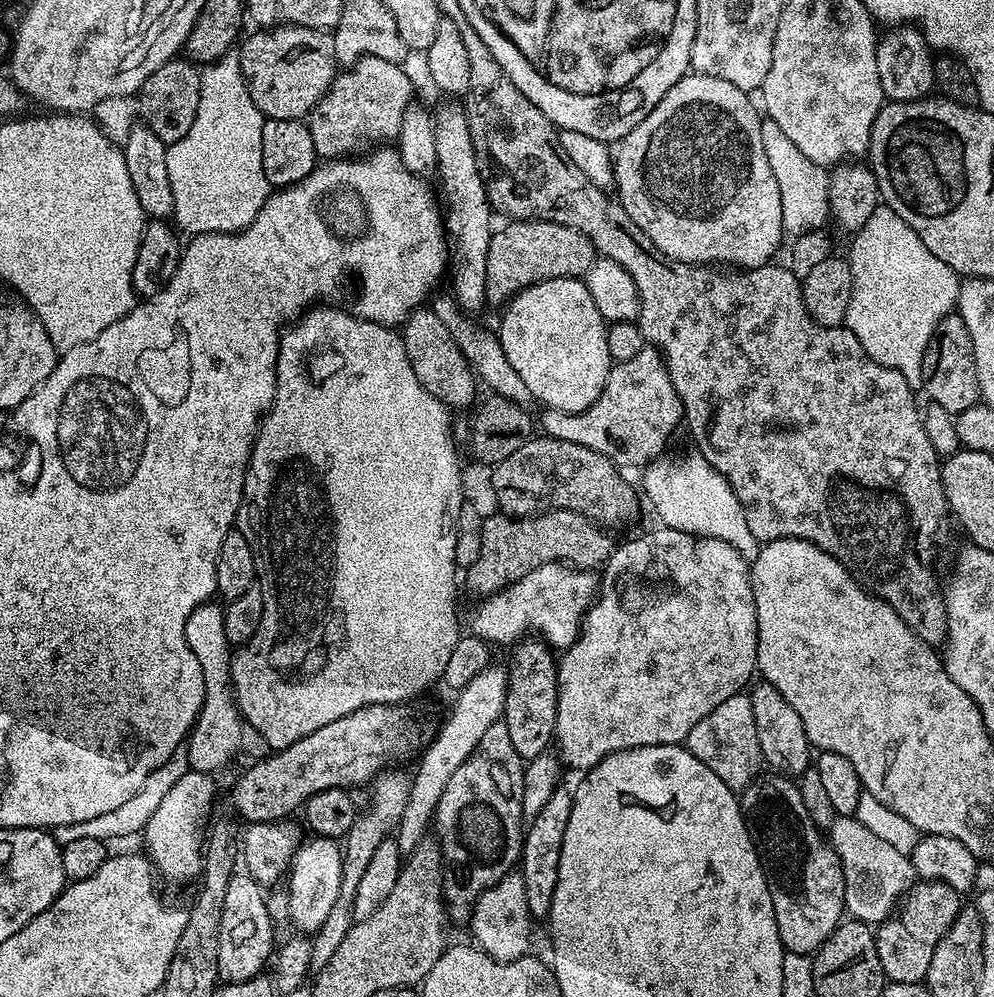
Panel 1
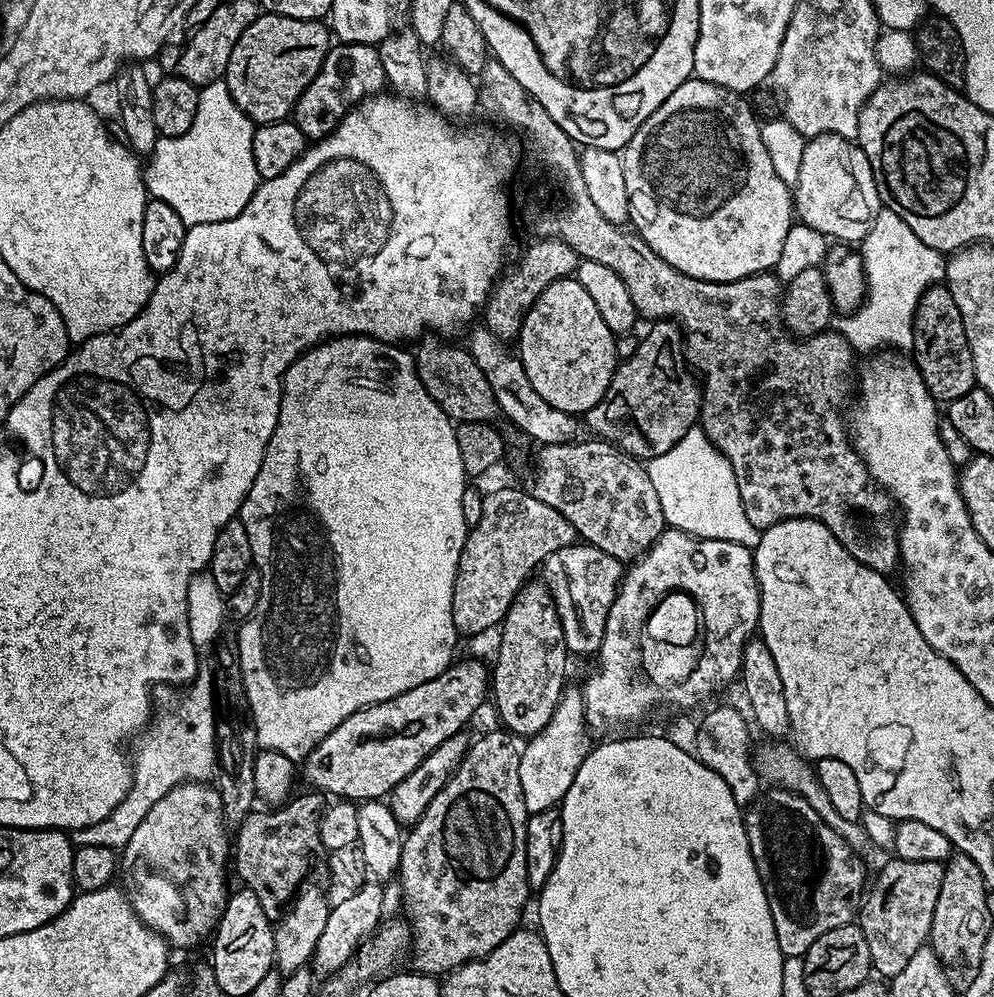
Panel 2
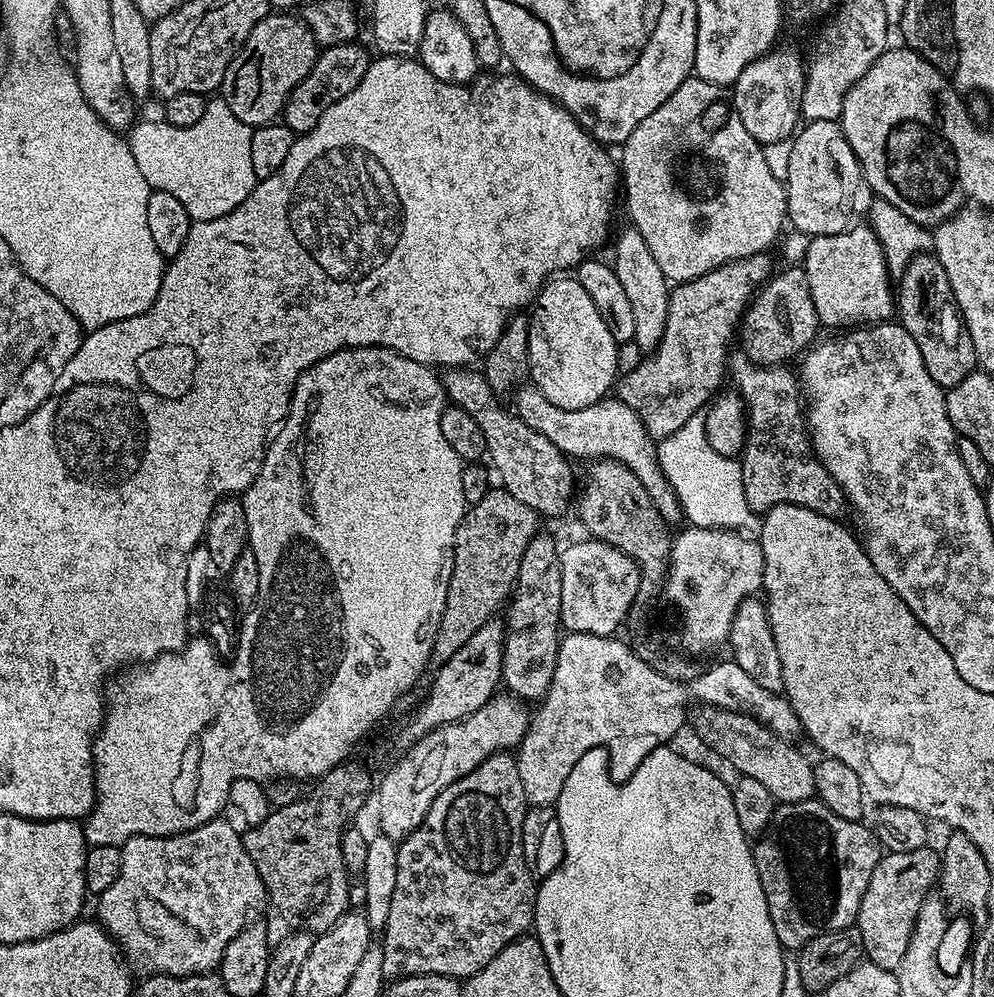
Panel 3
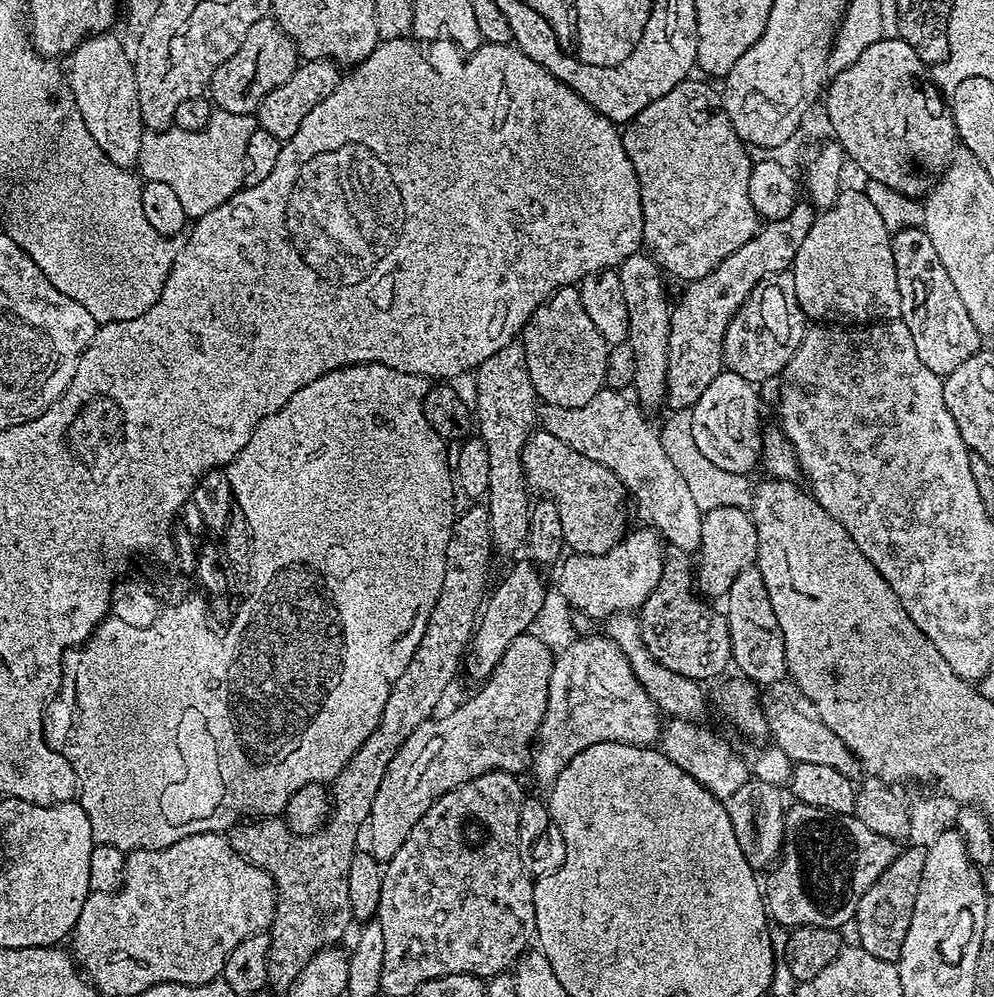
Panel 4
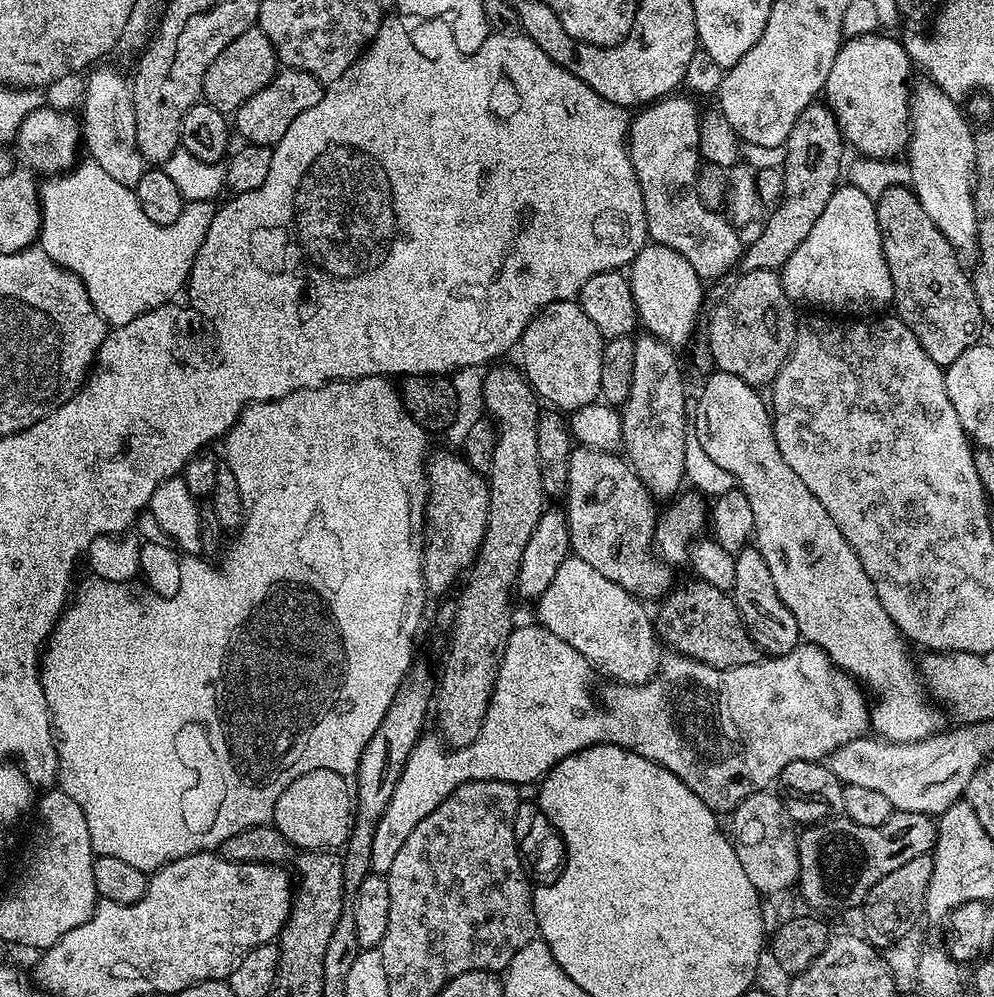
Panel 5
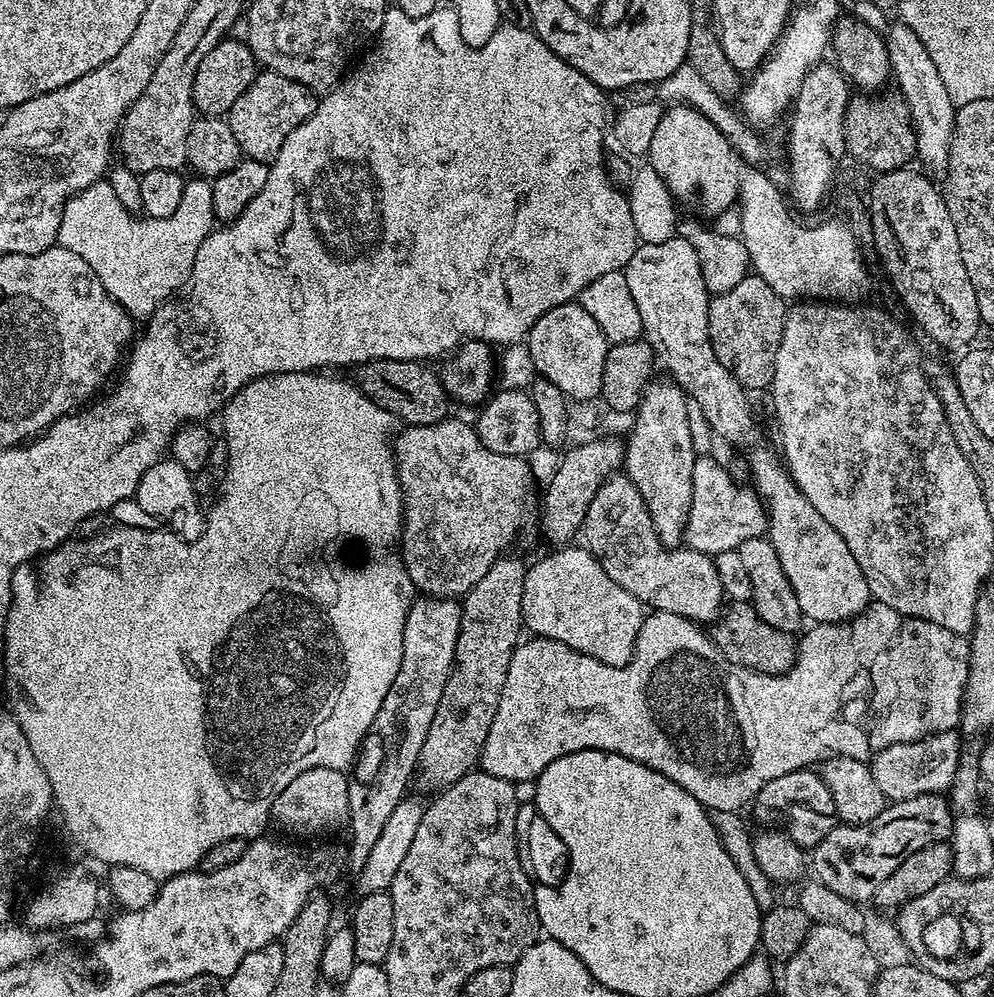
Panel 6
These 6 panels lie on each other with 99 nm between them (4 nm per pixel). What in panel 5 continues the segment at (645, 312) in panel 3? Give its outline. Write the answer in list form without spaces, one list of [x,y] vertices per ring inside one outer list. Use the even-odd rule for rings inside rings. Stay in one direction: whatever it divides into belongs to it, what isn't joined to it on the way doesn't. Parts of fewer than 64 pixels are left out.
[[[653,334],[644,335],[635,337],[634,382],[630,384],[630,394],[622,405],[622,448],[653,497],[672,498],[681,491],[680,483],[683,485],[686,480],[684,439],[690,434],[690,400],[688,404],[677,349]]]

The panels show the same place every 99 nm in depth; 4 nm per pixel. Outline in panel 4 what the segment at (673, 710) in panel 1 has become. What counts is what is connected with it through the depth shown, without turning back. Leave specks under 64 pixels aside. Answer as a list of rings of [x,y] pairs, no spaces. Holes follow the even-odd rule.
[[[720,506],[718,510],[703,513],[704,529],[698,551],[698,588],[705,597],[727,597],[732,583],[742,570],[756,564],[758,534],[756,524],[745,509],[738,506]]]

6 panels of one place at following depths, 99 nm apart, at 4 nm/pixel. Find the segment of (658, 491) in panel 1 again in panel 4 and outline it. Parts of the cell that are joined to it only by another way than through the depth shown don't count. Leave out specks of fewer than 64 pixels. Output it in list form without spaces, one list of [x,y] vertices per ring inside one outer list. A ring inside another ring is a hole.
[[[676,410],[671,415],[664,428],[662,426],[659,429],[662,446],[666,448],[666,453],[674,462],[675,469],[682,474],[691,496],[695,499],[695,505],[699,506],[703,513],[718,510],[720,506],[738,506],[747,509],[752,503],[754,491],[753,485],[751,483],[748,485],[749,477],[742,472],[731,472],[714,466],[714,462],[710,462],[710,458],[706,458],[706,454],[698,450],[698,445],[694,442],[691,411]]]

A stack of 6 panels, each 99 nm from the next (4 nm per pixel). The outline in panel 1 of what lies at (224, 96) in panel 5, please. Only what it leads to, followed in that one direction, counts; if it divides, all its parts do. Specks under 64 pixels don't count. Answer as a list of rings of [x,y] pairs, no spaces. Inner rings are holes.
[[[278,24],[275,28],[265,28],[256,30],[256,33],[245,42],[241,43],[238,48],[240,58],[240,69],[244,75],[244,81],[248,84],[250,90],[250,98],[254,98],[254,106],[258,106],[258,110],[265,118],[273,120],[274,118],[286,118],[287,120],[304,120],[308,113],[312,111],[321,98],[328,93],[328,88],[332,85],[332,81],[338,75],[338,65],[336,63],[336,55],[334,54],[334,38],[332,32],[323,28],[311,28],[310,26],[298,26],[297,24]]]

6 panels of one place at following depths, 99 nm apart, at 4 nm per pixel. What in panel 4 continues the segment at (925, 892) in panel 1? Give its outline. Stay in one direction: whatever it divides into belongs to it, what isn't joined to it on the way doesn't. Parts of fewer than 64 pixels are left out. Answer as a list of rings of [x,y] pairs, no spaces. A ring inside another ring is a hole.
[[[908,846],[904,852],[901,851],[882,870],[882,874],[862,894],[858,902],[858,910],[854,917],[854,929],[860,935],[858,940],[859,947],[864,948],[874,958],[891,960],[896,962],[900,958],[903,940],[906,938],[906,932],[909,929],[911,915],[914,909],[915,898],[918,896],[919,883],[922,882],[922,870],[925,869],[927,847]]]

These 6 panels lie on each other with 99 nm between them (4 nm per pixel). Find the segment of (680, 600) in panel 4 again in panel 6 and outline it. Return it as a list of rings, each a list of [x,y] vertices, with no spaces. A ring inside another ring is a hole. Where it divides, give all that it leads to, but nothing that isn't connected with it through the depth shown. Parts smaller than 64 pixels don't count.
[[[729,603],[711,625],[710,635],[718,651],[727,660],[740,668],[748,668],[751,672],[777,676],[790,671],[796,663],[797,637],[790,632],[774,630],[774,626],[762,622],[751,603]]]

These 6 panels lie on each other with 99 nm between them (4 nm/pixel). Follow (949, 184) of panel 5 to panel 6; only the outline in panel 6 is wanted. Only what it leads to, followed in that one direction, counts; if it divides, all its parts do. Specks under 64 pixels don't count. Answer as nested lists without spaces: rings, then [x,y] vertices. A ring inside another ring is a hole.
[[[896,22],[887,29],[886,39],[888,65],[894,77],[894,84],[896,80],[895,87],[899,95],[903,96],[912,115],[919,159],[924,159],[932,168],[943,169],[948,162],[948,147],[956,125],[957,105],[953,104],[946,86],[942,83],[942,77],[930,59],[930,54],[926,54],[926,46],[922,46],[918,33],[903,22]]]

